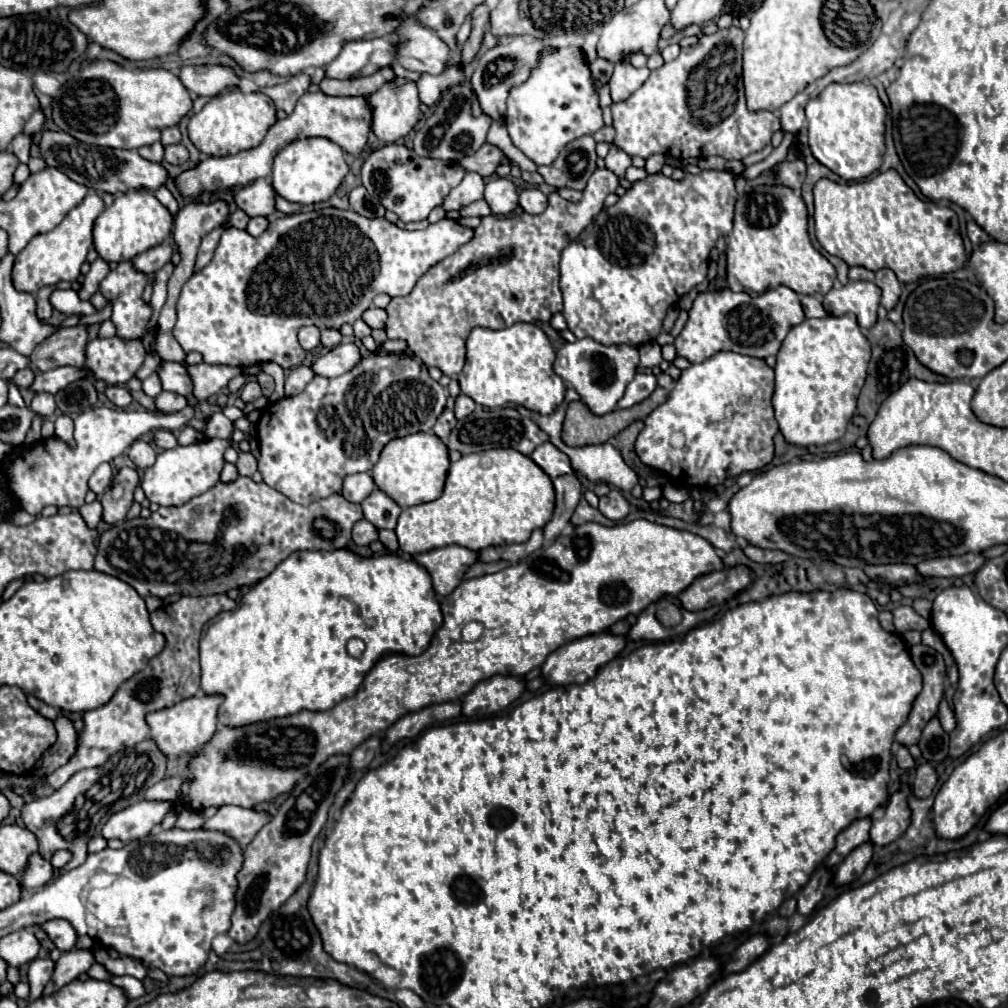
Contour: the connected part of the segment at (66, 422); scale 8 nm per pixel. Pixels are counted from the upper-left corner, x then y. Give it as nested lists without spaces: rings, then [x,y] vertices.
[[[60,414],[56,418],[56,426],[54,426],[54,438],[62,440],[62,442],[68,442],[68,446],[76,446],[76,440],[72,438],[74,434],[74,422],[70,416],[66,414]]]

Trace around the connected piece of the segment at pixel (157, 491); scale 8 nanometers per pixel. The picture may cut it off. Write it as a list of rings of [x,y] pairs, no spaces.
[[[200,440],[188,446],[176,446],[172,450],[164,450],[156,456],[156,462],[148,466],[142,474],[140,486],[150,502],[158,506],[182,506],[190,498],[204,494],[218,480],[224,466],[224,450],[228,448],[228,440]]]

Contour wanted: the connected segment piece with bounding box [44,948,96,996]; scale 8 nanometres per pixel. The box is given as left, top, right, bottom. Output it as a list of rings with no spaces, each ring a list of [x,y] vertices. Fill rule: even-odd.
[[[68,950],[68,952],[62,952],[60,960],[56,962],[56,970],[54,970],[54,976],[52,980],[48,982],[48,986],[44,988],[44,994],[52,994],[56,990],[60,990],[62,986],[66,986],[68,982],[76,980],[80,974],[88,972],[88,968],[94,964],[94,954],[90,950]]]

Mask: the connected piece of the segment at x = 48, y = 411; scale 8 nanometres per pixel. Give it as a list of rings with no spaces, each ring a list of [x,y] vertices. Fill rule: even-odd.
[[[42,392],[42,394],[34,394],[30,408],[32,408],[36,414],[40,414],[40,416],[50,418],[50,416],[54,414],[54,410],[56,410],[54,396],[52,396],[52,394],[46,394],[46,392]]]

